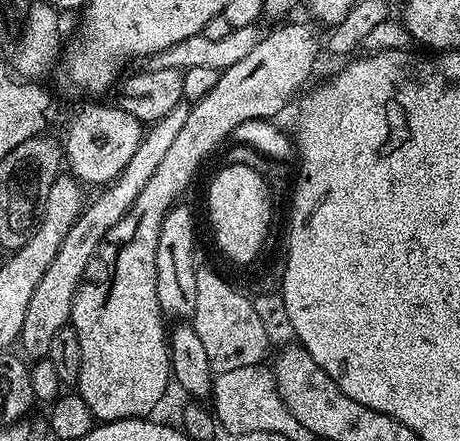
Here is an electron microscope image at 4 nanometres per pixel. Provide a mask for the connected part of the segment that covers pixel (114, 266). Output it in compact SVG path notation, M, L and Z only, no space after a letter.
M285 25L282 29L266 32L261 42L244 59L239 59L239 63L216 74L217 82L197 102L189 105L187 123L183 123L183 128L179 130L179 135L175 135L175 140L159 167L155 167L155 175L147 179L147 187L139 191L139 199L131 203L127 215L123 215L123 219L119 219L119 223L111 227L98 247L97 255L90 263L81 286L75 291L69 316L69 324L75 335L79 335L79 347L83 350L83 367L79 371L75 389L81 394L83 403L91 407L98 422L148 418L152 414L149 412L164 399L169 385L171 389L167 329L166 326L161 326L163 314L155 291L155 247L159 247L159 227L167 211L178 204L180 197L177 196L192 183L193 176L212 155L216 145L224 146L241 123L276 118L276 113L283 112L285 104L306 88L305 80L313 73L317 52L323 49L322 42L317 42L317 33L312 29L314 26L309 25Z

